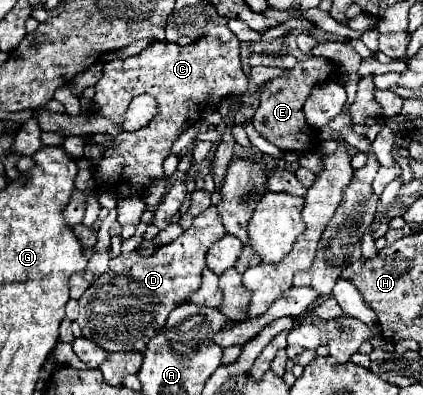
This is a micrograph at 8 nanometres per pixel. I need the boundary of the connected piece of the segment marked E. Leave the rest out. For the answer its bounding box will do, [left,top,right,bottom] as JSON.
[253,56,339,154]

